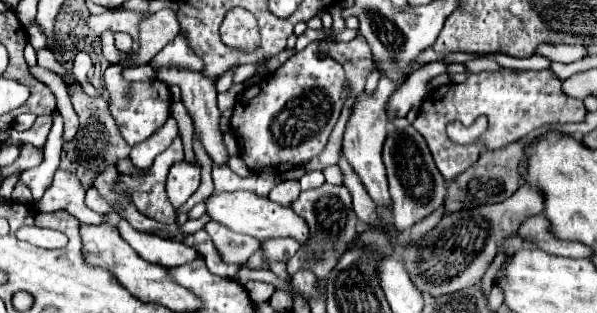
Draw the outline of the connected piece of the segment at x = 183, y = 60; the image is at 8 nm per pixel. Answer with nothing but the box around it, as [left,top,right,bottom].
[150,34,204,72]

